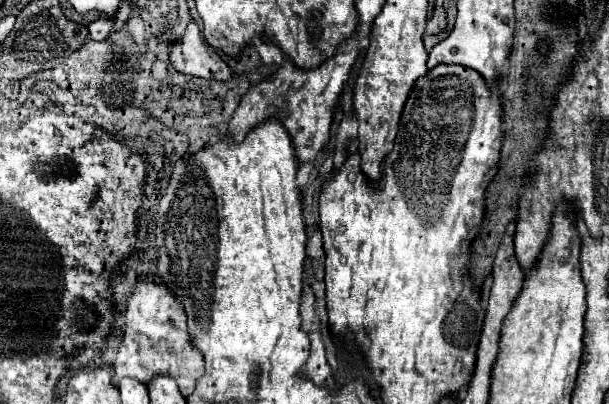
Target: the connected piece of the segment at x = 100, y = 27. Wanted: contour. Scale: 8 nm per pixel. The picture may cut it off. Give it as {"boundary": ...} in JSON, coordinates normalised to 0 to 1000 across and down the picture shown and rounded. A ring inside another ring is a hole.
{"boundary":[[[163,45],[163,50],[149,54],[149,59],[143,64],[146,94],[149,94],[149,99],[172,99],[176,84],[179,84],[179,74],[182,74],[182,64],[186,64],[186,50],[176,50],[176,45]]]}

